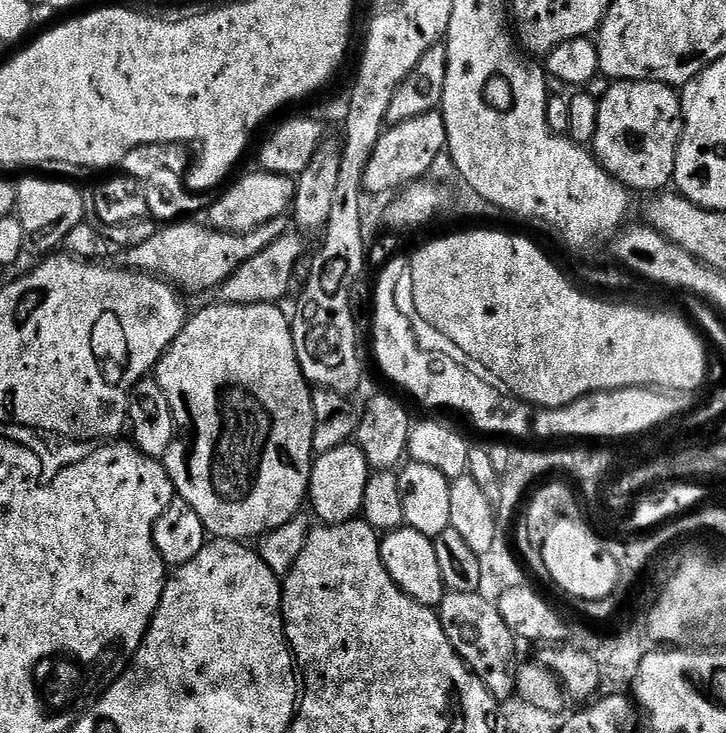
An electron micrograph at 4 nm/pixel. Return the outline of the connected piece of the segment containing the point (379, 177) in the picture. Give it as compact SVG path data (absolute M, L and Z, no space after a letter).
M439 111L422 114L418 118L403 120L401 124L385 127L374 146L374 154L370 154L370 162L366 162L365 193L392 194L409 184L423 181L429 175L435 158L444 154L447 147L446 122Z

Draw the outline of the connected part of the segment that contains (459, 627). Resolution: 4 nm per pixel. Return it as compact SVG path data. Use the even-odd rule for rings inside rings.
M450 590L445 593L436 613L455 652L490 690L491 696L499 703L513 699L516 682L512 662L518 642L503 621L499 605L478 592Z

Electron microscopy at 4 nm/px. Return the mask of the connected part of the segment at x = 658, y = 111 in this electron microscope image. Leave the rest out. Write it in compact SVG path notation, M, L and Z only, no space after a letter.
M622 80L613 83L598 110L598 134L590 145L600 167L605 168L619 184L636 192L656 194L673 183L680 135L684 133L684 115L680 109L680 92L675 87L653 80Z

